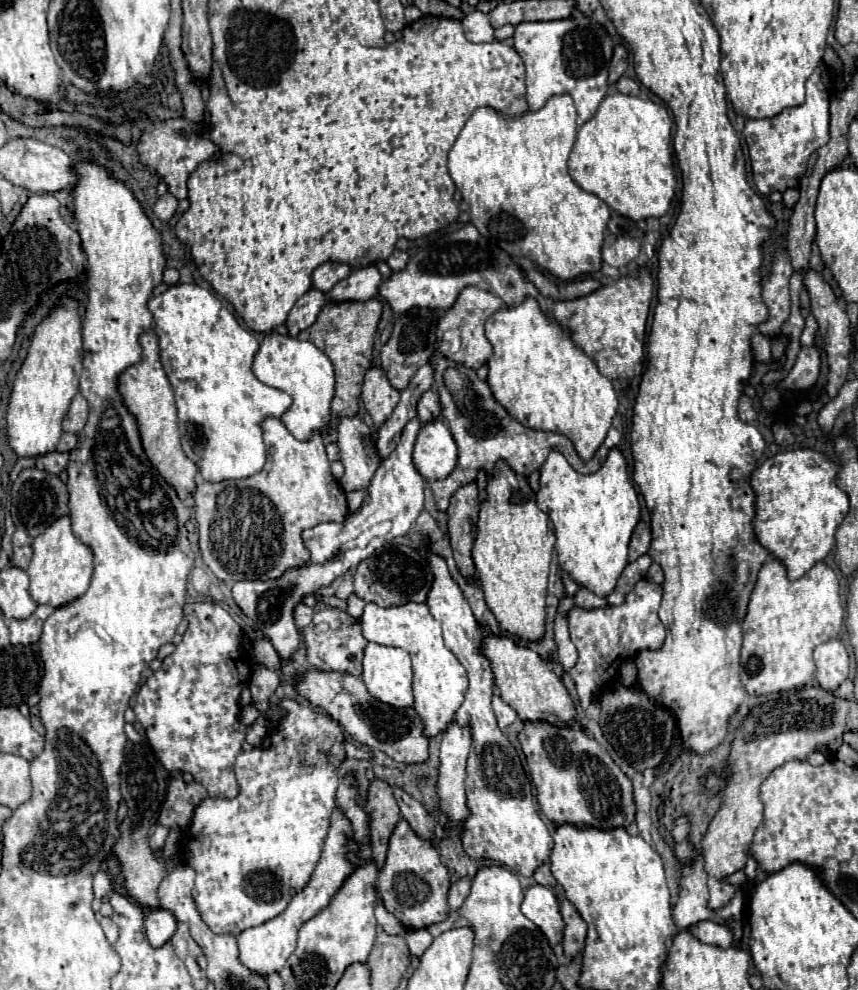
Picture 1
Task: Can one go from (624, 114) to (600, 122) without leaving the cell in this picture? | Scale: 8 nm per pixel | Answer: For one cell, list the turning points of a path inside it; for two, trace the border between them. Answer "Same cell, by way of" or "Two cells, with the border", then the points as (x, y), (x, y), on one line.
Same cell, by way of (612, 121)

